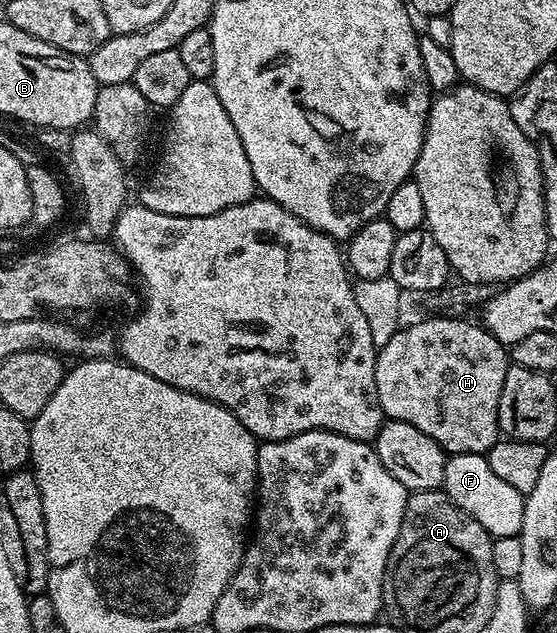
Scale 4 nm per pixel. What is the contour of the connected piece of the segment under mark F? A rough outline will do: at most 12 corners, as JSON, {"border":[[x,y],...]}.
{"border":[[454,453],[444,494],[492,537],[515,537],[525,494],[482,453]]}

